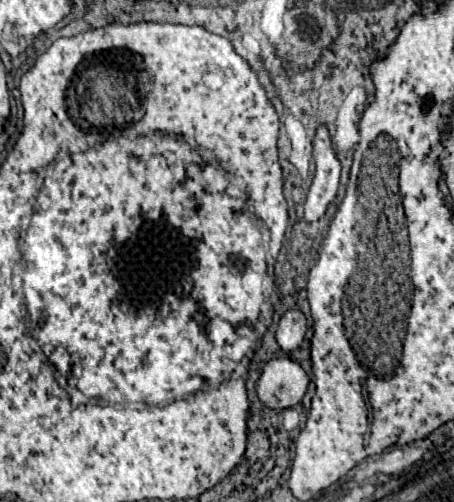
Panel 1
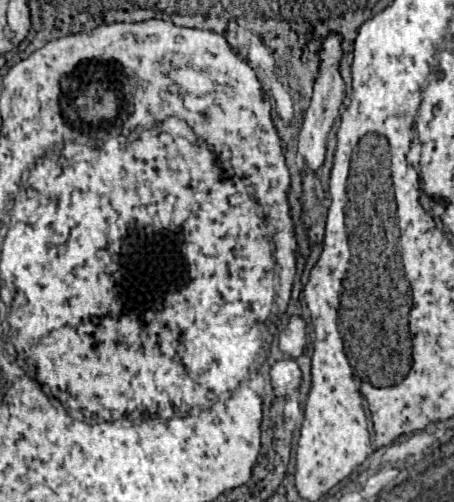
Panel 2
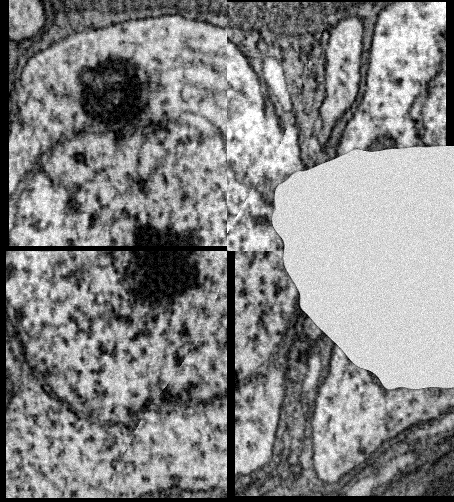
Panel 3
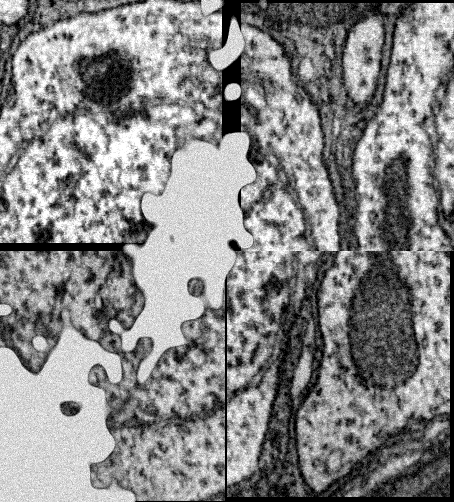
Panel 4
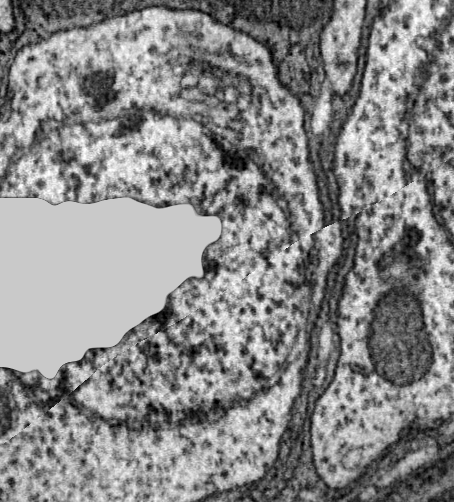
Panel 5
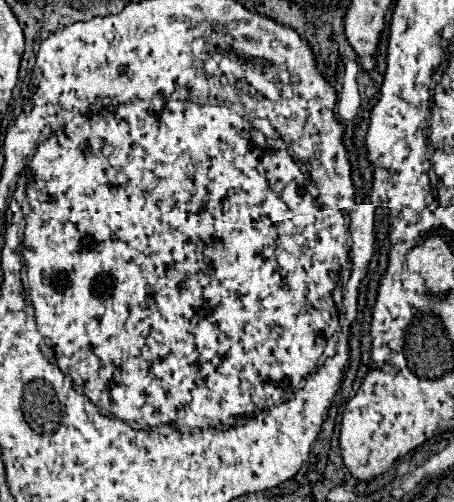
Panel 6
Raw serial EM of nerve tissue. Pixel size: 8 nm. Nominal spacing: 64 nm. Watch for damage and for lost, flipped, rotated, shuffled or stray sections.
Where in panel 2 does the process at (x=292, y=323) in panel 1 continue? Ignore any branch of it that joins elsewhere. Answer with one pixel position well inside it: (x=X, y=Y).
(x=293, y=340)

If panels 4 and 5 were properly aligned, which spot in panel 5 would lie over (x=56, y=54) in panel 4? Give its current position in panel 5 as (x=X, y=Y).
(x=52, y=69)

